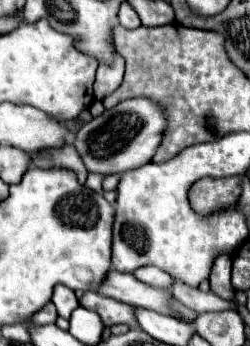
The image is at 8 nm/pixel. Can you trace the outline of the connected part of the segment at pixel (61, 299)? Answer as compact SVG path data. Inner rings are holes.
M58 284L58 286L54 288L52 302L54 302L56 310L58 310L58 316L62 316L62 318L66 318L66 320L70 318L72 310L78 308L78 298L74 296L74 292L72 292L70 288L66 288L66 286L62 286L62 284Z

